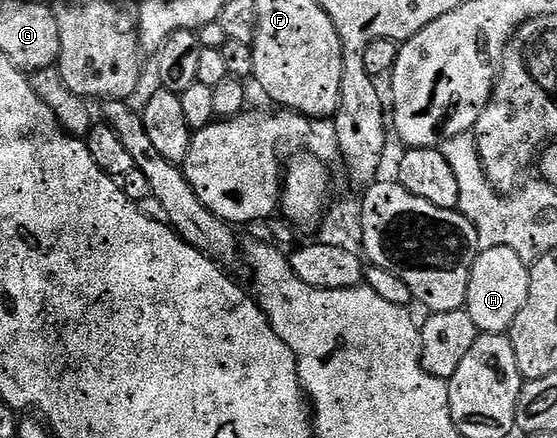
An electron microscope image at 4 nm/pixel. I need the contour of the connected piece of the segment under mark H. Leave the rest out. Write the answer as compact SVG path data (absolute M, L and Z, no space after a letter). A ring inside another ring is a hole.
M509 246L483 248L473 264L473 274L469 276L469 294L465 311L473 318L480 333L502 336L510 333L517 314L527 304L531 286L531 270L528 261L521 258Z

